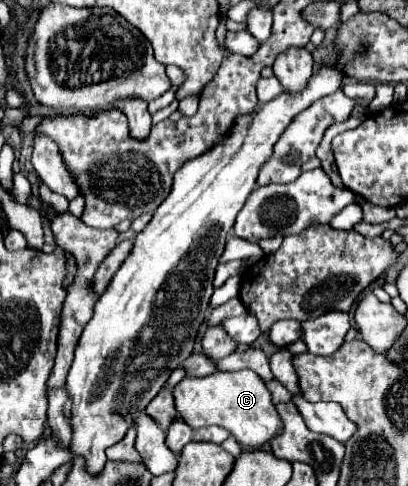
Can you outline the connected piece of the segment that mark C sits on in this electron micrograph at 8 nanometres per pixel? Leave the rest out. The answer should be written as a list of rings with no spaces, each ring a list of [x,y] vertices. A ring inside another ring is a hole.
[[[237,370],[237,372],[213,372],[205,378],[183,378],[175,390],[175,408],[185,424],[193,430],[205,426],[221,426],[229,430],[241,446],[261,448],[269,444],[277,434],[281,434],[283,424],[271,402],[271,394],[265,382],[253,370]]]

